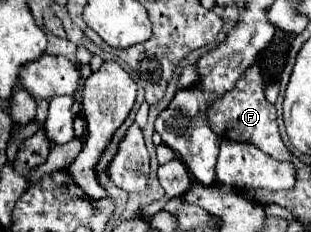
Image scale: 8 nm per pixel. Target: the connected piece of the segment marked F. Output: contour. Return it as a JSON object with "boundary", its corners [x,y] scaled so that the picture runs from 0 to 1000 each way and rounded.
{"boundary":[[[814,276],[807,302],[788,310],[788,328],[768,345],[768,362],[756,362],[756,379],[743,397],[723,397],[723,414],[711,414],[685,466],[666,483],[672,517],[678,517],[678,552],[691,560],[698,586],[711,595],[736,595],[756,612],[801,612],[820,621],[826,638],[839,638],[852,664],[878,672],[897,698],[942,698],[942,664],[916,638],[897,560],[891,560],[891,500],[884,500],[884,457],[859,448],[852,405],[846,405],[846,336],[833,319],[833,284]]]}

